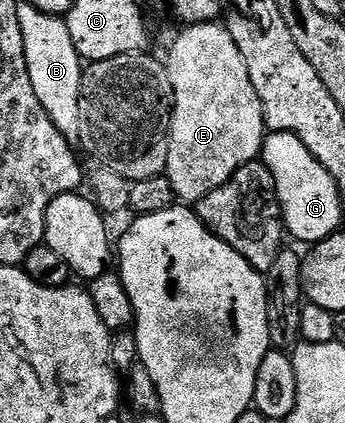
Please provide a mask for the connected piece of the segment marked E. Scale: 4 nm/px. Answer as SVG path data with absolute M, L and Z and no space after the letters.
M206 23L204 25L191 25L182 28L182 30L182 33L174 39L173 46L169 49L169 61L167 60L169 78L173 88L173 115L169 119L169 150L167 151L167 167L165 168L164 176L168 177L174 194L180 200L181 197L185 200L182 202L196 203L202 201L211 191L215 191L215 187L223 187L223 183L227 183L227 179L231 179L231 175L235 175L235 171L239 171L239 167L243 167L247 163L260 158L261 146L263 144L263 118L260 112L257 111L253 111L253 113L229 113L229 61L236 62L238 55L235 39L231 39L229 30L225 28L224 24Z

